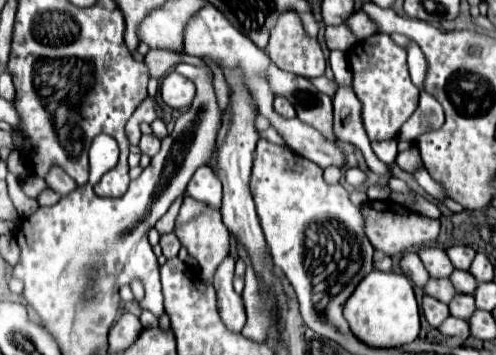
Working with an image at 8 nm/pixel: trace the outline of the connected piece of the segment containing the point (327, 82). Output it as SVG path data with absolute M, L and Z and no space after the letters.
M326 76L310 79L310 81L321 93L325 93L331 98L335 95L338 87L335 81L328 79Z

